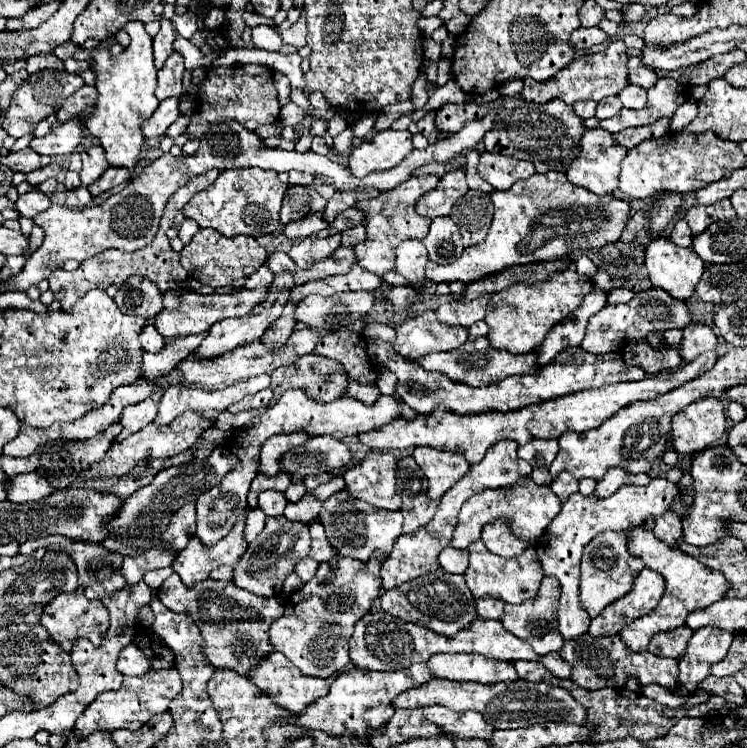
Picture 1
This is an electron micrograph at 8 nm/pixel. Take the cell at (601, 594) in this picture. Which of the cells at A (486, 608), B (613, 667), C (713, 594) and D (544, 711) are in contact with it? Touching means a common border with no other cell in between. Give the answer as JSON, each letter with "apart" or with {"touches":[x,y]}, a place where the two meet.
{"A":"apart","B":"apart","C":{"touches":[633,553]},"D":"apart"}

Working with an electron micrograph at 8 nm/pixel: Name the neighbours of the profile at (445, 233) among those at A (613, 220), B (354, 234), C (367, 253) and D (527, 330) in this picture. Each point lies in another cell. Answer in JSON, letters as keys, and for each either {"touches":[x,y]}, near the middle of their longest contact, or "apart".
{"A":{"touches":[446,264]},"B":"apart","C":{"touches":[428,230]},"D":"apart"}

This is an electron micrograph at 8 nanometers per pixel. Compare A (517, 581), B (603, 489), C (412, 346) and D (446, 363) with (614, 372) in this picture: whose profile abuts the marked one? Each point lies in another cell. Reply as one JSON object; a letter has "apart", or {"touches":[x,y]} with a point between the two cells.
{"A":"apart","B":"apart","C":{"touches":[396,352]},"D":{"touches":[466,384]}}

